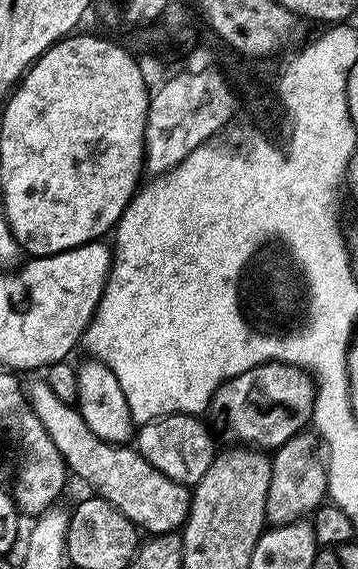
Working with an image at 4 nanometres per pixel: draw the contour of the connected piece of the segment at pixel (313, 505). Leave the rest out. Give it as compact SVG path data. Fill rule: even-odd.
M309 430L299 431L287 442L283 442L283 446L275 449L271 459L266 521L270 525L276 526L312 517L314 512L323 504L329 490L329 469L319 451L318 437ZM317 448L319 453L317 453Z

